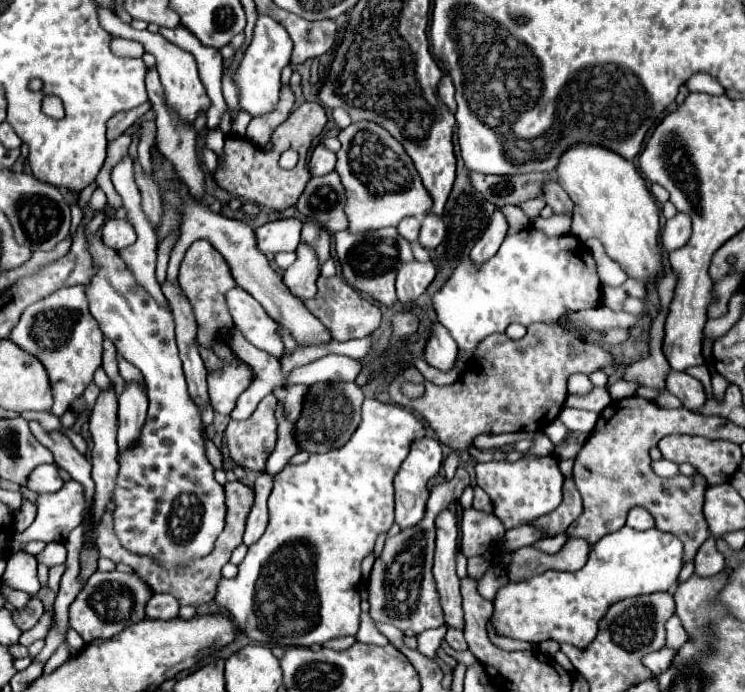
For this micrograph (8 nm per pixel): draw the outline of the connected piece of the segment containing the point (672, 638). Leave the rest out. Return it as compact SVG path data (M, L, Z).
M673 615L673 617L667 621L665 629L667 629L667 645L669 645L669 647L679 649L679 647L683 647L683 645L689 641L689 635L687 635L687 631L683 629L683 625L681 625L681 621L679 621L677 615Z

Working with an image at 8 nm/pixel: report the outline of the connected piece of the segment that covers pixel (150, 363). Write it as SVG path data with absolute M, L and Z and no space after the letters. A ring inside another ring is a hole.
M97 235L87 237L89 251L95 259L97 273L87 285L89 309L97 319L105 337L109 337L117 351L131 361L147 381L149 393L149 411L147 425L143 425L143 433L139 441L127 449L127 453L119 453L119 473L115 481L115 493L111 495L111 503L115 503L115 533L119 533L119 541L131 553L143 553L147 557L155 557L159 565L187 565L199 557L205 557L215 547L219 533L223 531L227 505L223 485L215 481L215 467L209 463L205 455L205 423L201 419L199 409L191 401L187 393L187 383L181 367L181 359L177 355L175 345L175 323L169 309L159 307L135 281L135 277L127 271L125 263L117 255L117 251L103 245Z

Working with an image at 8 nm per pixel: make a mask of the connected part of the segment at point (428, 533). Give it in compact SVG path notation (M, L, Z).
M459 467L451 481L443 481L431 487L427 513L423 521L419 521L419 525L413 525L411 529L401 529L395 537L387 537L383 553L375 559L367 585L371 619L381 623L391 623L401 631L413 629L417 635L427 629L441 627L445 623L431 573L433 551L435 551L435 517L443 509L447 509L451 501L457 501L467 485L469 485L469 473L463 471L463 467Z

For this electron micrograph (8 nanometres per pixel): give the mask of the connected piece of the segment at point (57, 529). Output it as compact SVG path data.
M67 481L63 485L63 489L55 491L55 493L43 493L37 497L37 517L33 521L33 525L29 529L25 529L23 533L15 533L13 539L11 539L11 553L19 551L27 541L59 541L59 543L65 543L67 535L71 529L75 529L77 525L81 525L83 521L83 505L85 505L85 499L83 499L83 487L75 481Z

